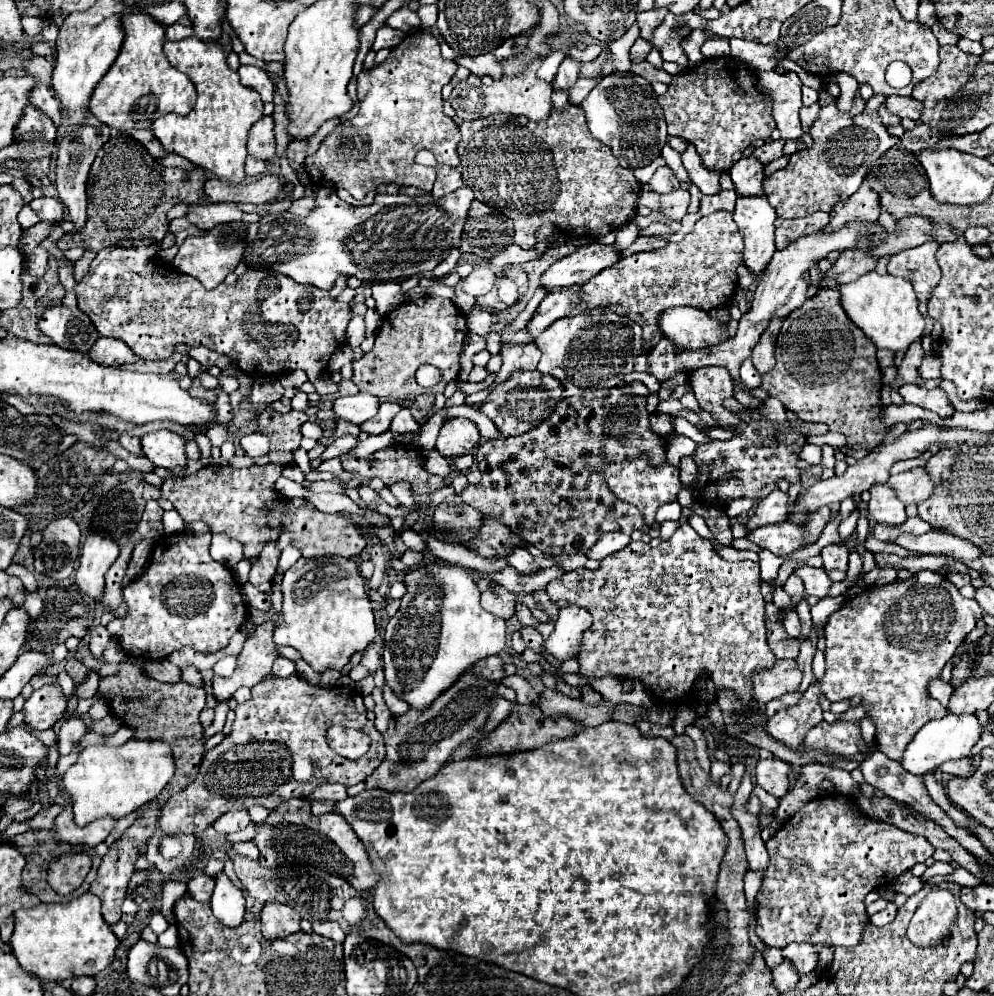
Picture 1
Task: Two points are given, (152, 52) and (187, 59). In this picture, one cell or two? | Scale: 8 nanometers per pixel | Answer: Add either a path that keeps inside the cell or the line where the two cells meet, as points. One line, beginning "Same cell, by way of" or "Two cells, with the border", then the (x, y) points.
Two cells, with the border (188, 114), (195, 108), (197, 102), (196, 88), (190, 78), (177, 68), (174, 68), (165, 57), (163, 45), (167, 39)

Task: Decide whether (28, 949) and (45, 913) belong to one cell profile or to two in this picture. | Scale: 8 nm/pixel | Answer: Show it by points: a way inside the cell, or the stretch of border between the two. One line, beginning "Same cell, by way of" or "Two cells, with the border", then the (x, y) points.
Same cell, by way of (42, 934)

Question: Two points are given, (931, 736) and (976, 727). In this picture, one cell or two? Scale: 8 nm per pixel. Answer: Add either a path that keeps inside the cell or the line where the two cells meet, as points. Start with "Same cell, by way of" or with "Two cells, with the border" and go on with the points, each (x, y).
Same cell, by way of (953, 736)

